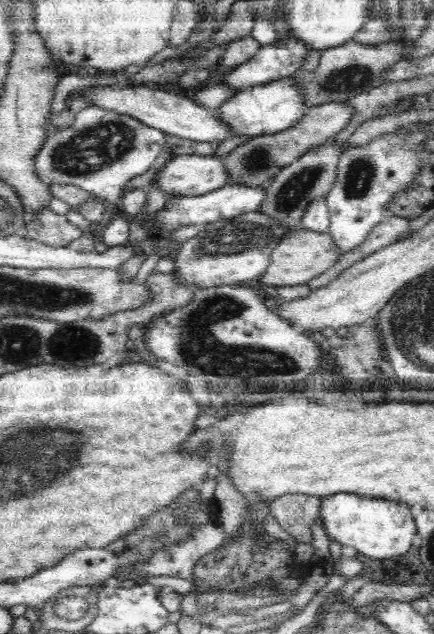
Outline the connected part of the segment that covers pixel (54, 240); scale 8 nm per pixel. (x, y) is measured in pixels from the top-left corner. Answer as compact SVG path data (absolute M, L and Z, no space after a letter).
M50 208L27 222L25 230L28 230L26 239L39 241L48 246L68 247L72 241L83 236L83 231L73 226L65 215L58 215Z

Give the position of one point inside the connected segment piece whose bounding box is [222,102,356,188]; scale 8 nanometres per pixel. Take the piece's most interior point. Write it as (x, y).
(250, 164)

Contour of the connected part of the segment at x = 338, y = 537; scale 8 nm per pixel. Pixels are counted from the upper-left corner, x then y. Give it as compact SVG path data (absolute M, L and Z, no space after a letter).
M354 493L321 497L319 518L332 545L352 546L357 552L380 560L408 552L417 533L408 505Z

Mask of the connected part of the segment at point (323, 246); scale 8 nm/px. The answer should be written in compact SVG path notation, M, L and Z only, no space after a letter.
M303 229L290 231L272 251L269 265L258 280L262 280L266 286L282 289L283 286L303 285L319 277L320 274L334 266L342 256L342 253L334 248L329 234L330 232L316 233Z

